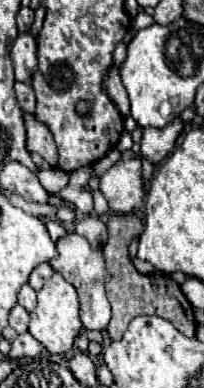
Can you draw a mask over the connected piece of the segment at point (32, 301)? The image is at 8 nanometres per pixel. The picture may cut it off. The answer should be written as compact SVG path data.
M23 285L19 291L19 305L23 305L27 311L33 311L37 305L37 295L29 285Z

